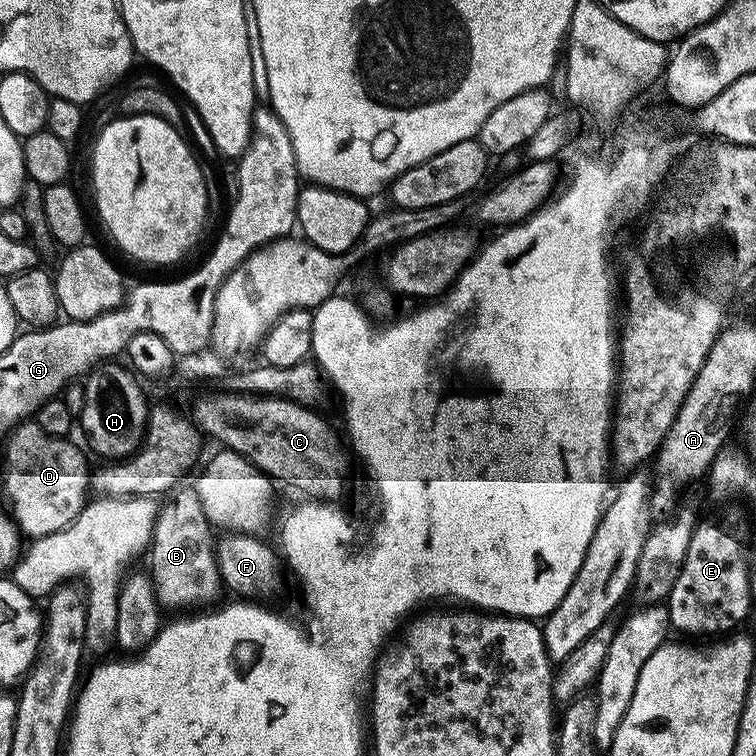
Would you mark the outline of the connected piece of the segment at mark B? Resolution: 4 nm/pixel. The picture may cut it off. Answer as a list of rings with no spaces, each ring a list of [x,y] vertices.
[[[191,495],[180,496],[173,504],[159,509],[152,531],[150,579],[161,609],[196,608],[208,604],[219,592],[222,583],[217,564],[217,549],[212,542],[213,529],[204,517],[200,504]]]

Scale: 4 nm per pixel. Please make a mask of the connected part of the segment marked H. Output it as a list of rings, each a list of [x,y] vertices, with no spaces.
[[[101,362],[83,377],[84,401],[80,408],[78,404],[78,428],[88,435],[89,449],[92,447],[100,456],[109,456],[109,461],[123,462],[135,456],[144,443],[150,404],[144,401],[141,381],[123,363],[116,363],[120,362]]]

